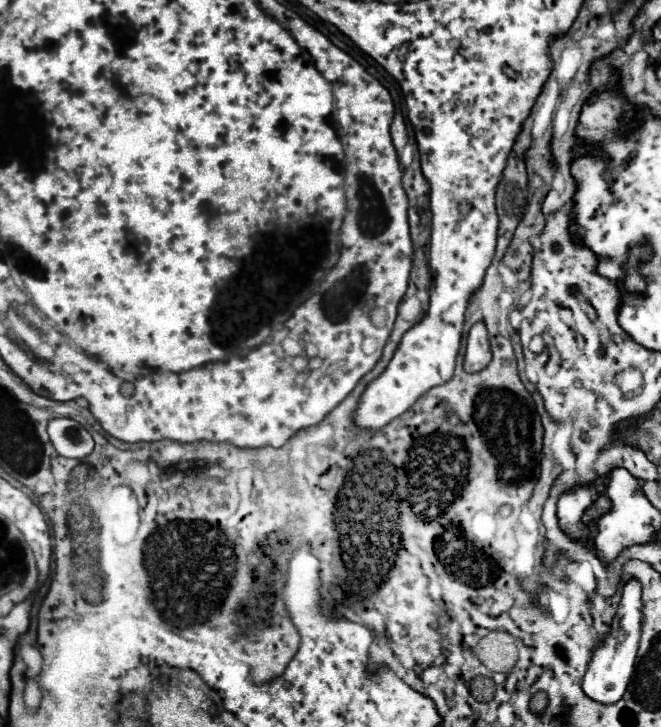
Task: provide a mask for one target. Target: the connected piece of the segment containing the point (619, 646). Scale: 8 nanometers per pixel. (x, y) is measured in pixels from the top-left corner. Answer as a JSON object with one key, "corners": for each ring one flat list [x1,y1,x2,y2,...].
{"corners":[[629,580,623,588,623,598,617,608,617,616,611,624,611,634,593,652,593,658,581,684,583,692,591,700,599,704,615,704,623,698,633,676,639,636,641,636,641,584,637,580]]}

